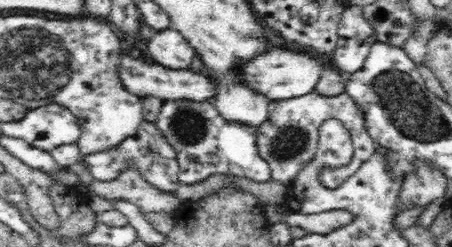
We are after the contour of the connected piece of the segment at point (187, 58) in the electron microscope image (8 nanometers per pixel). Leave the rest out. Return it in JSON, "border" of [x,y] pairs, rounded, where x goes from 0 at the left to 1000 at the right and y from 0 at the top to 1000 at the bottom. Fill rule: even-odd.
{"border":[[[367,117],[347,126],[330,162],[327,211],[345,255],[385,283],[420,279],[436,202],[394,126]]]}

